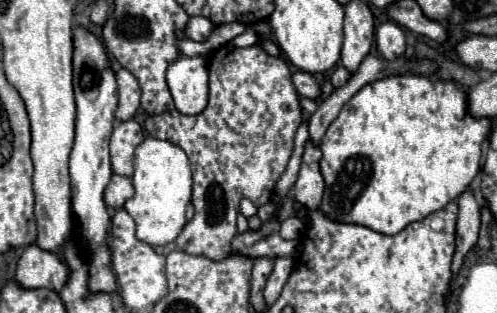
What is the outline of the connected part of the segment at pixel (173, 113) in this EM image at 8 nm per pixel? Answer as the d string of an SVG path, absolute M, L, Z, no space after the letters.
M258 44L250 48L222 46L214 52L210 62L210 100L204 112L198 116L182 116L178 110L170 110L158 116L150 116L146 120L148 134L150 134L150 120L154 120L152 124L154 138L168 140L184 148L184 152L192 162L192 176L194 176L192 202L196 214L176 238L176 248L186 254L206 256L216 262L228 258L232 254L230 242L236 234L236 214L238 214L240 196L246 196L256 206L270 202L272 190L294 150L294 136L298 126L302 124L302 112L298 104L298 94L290 82L288 64L282 58L268 56Z

